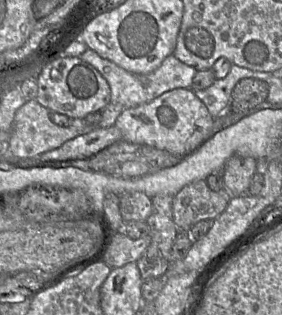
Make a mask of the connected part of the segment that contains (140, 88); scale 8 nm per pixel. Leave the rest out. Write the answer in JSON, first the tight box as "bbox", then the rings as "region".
{"bbox":[79,48,197,108],"region":[[[87,48],[79,56],[80,59],[92,65],[107,81],[110,87],[110,103],[120,103],[125,108],[136,107],[149,103],[165,92],[177,88],[189,88],[197,70],[189,65],[184,64],[174,55],[166,57],[162,64],[153,72],[148,74],[131,73],[119,67],[112,61],[102,58],[95,51]]]}

